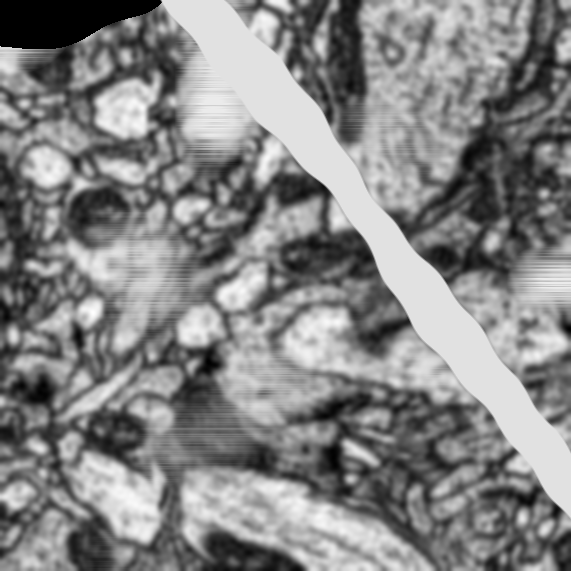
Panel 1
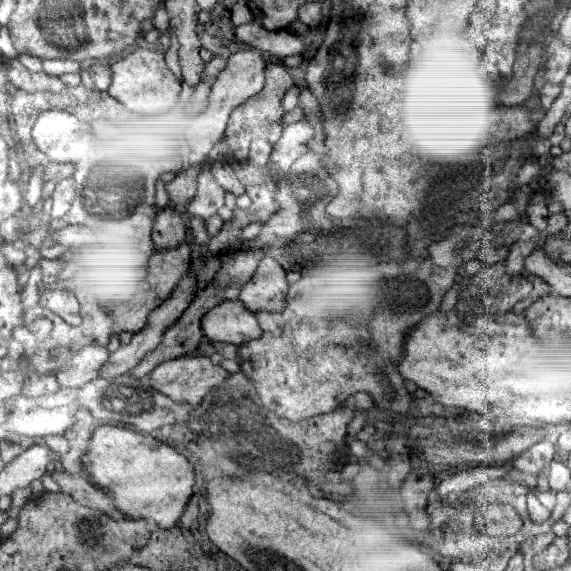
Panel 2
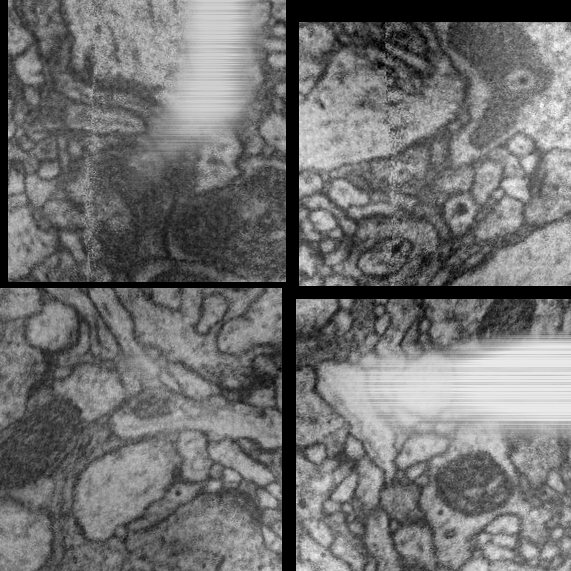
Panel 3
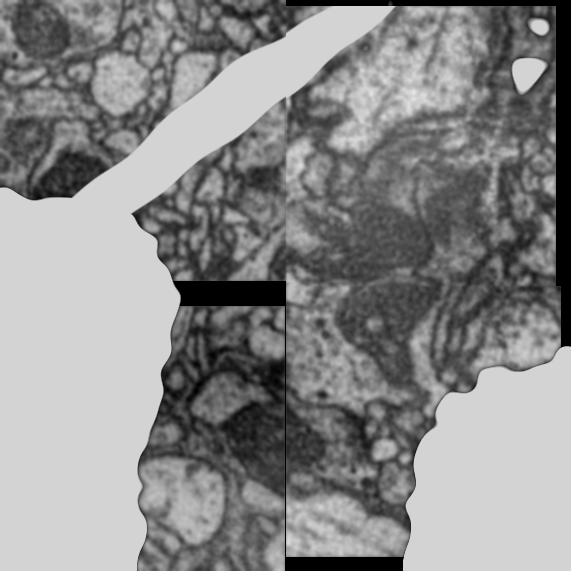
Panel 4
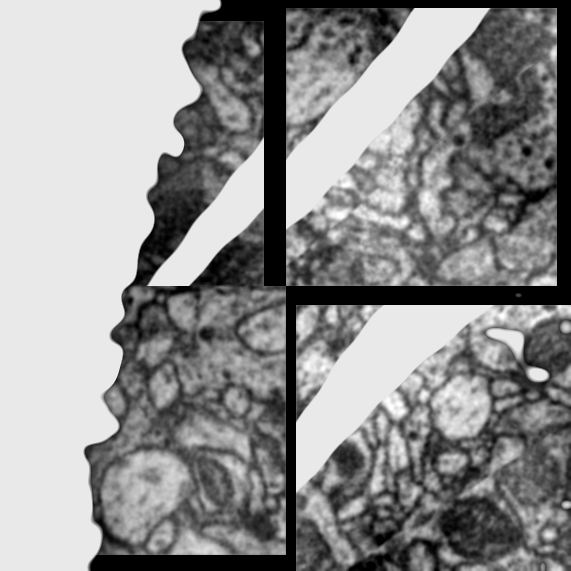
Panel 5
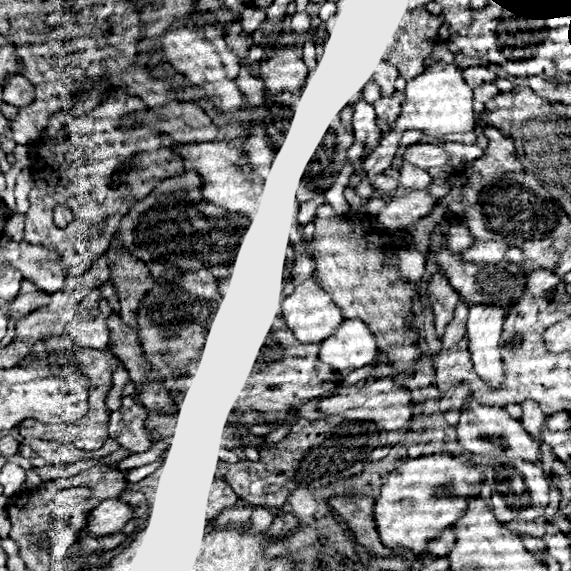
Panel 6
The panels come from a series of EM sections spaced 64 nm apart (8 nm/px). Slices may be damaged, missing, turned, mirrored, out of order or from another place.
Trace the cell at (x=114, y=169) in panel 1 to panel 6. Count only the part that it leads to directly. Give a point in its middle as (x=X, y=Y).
(x=424, y=155)

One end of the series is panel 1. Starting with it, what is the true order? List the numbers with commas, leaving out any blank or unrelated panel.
1, 2, 3, 4, 5, 6

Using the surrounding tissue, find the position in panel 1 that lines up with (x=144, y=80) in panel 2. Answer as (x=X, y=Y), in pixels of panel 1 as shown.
(x=131, y=110)

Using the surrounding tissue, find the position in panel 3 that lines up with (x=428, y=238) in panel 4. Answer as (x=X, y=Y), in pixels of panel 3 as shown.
(x=159, y=224)

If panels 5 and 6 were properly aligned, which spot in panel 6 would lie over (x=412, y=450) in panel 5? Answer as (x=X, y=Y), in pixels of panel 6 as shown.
(x=385, y=139)

